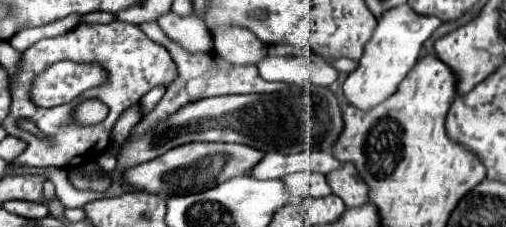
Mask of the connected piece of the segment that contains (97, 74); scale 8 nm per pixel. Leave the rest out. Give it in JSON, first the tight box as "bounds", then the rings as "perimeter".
{"bounds":[31,61,107,107],"perimeter":[[[59,61],[33,79],[31,93],[35,93],[35,105],[55,107],[69,103],[91,87],[99,87],[107,81],[107,71],[99,63],[71,63]]]}

